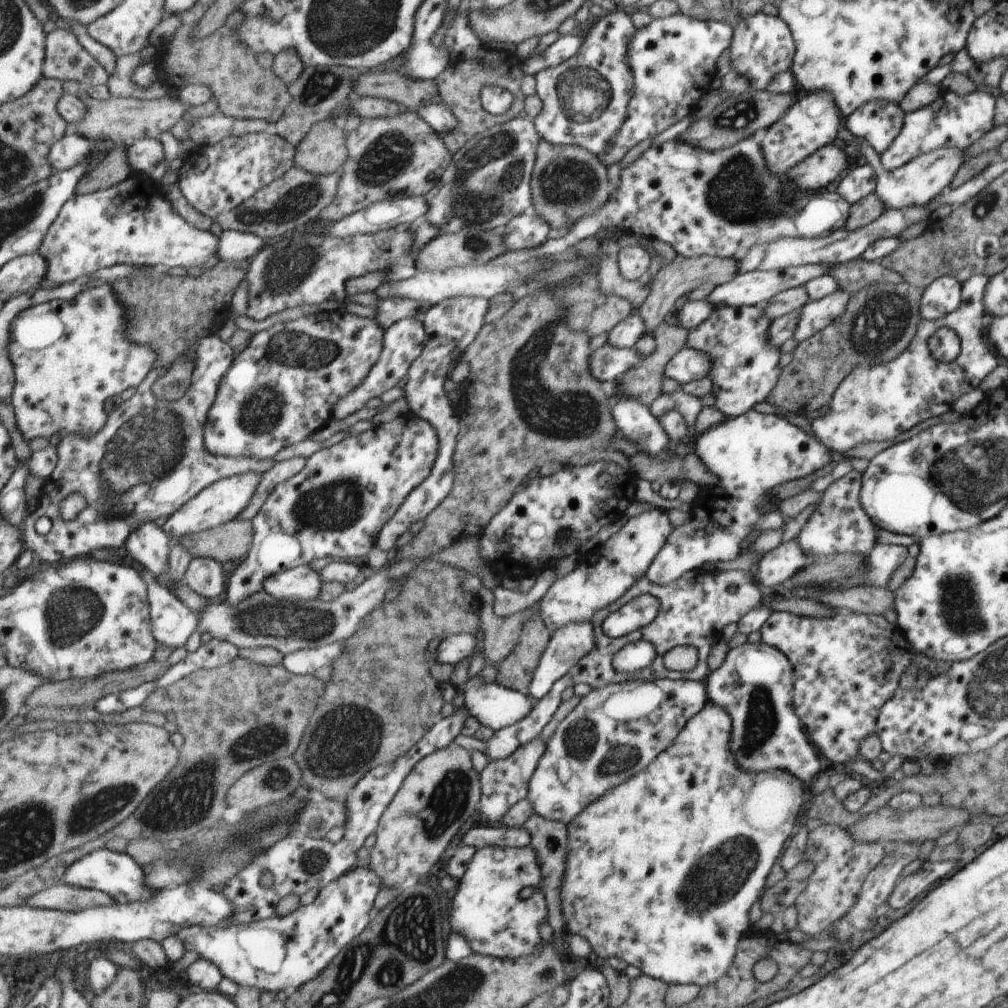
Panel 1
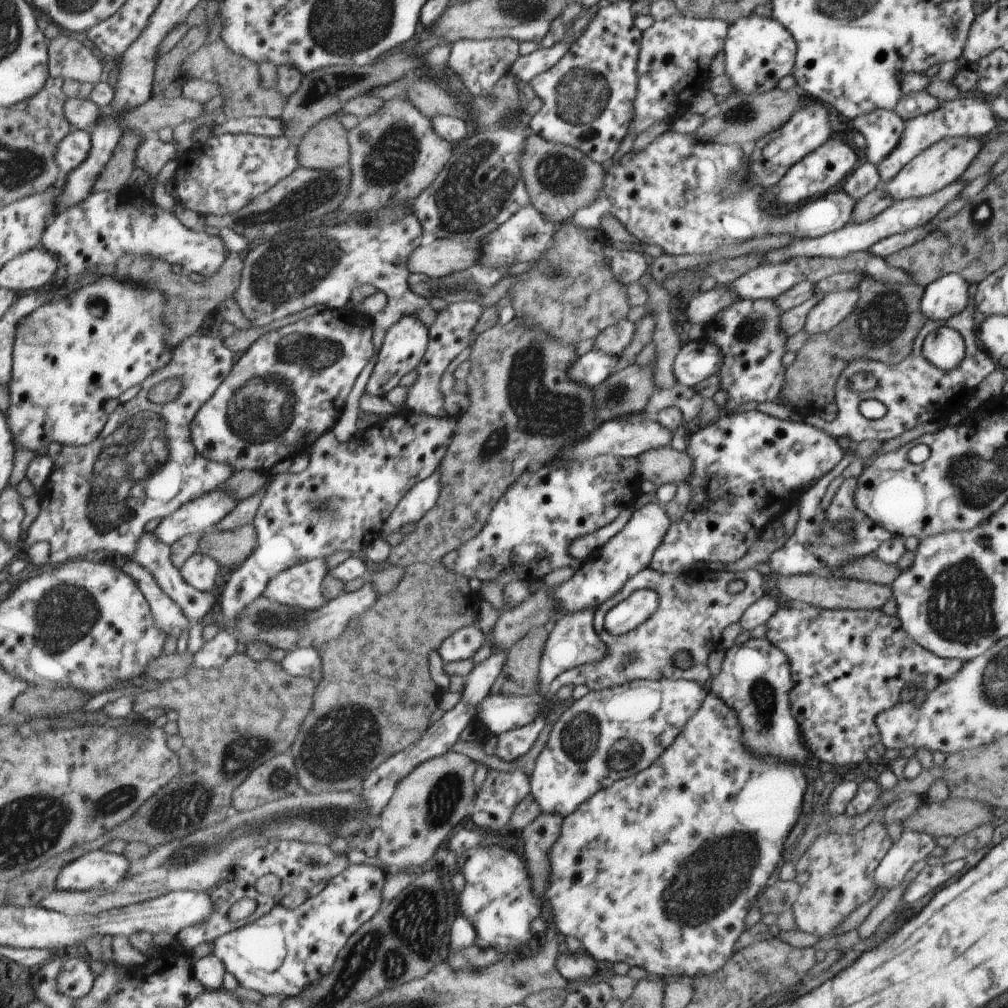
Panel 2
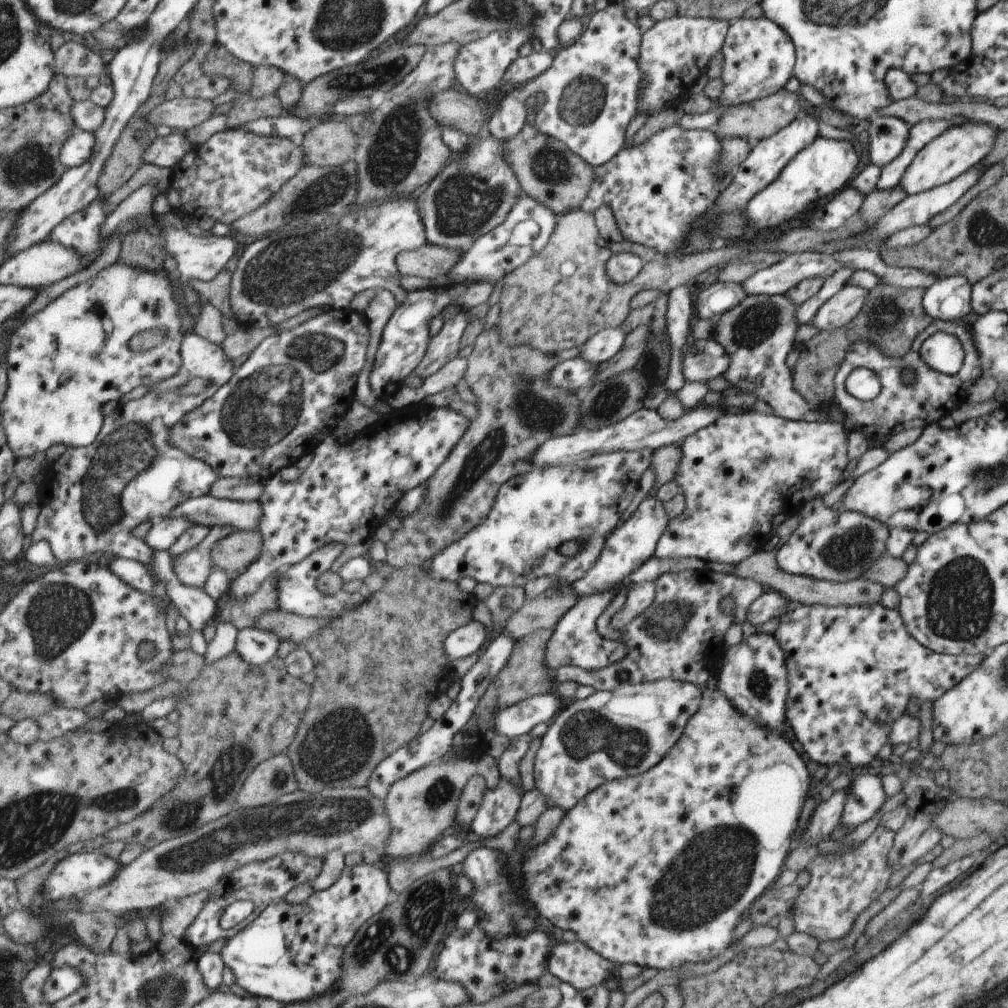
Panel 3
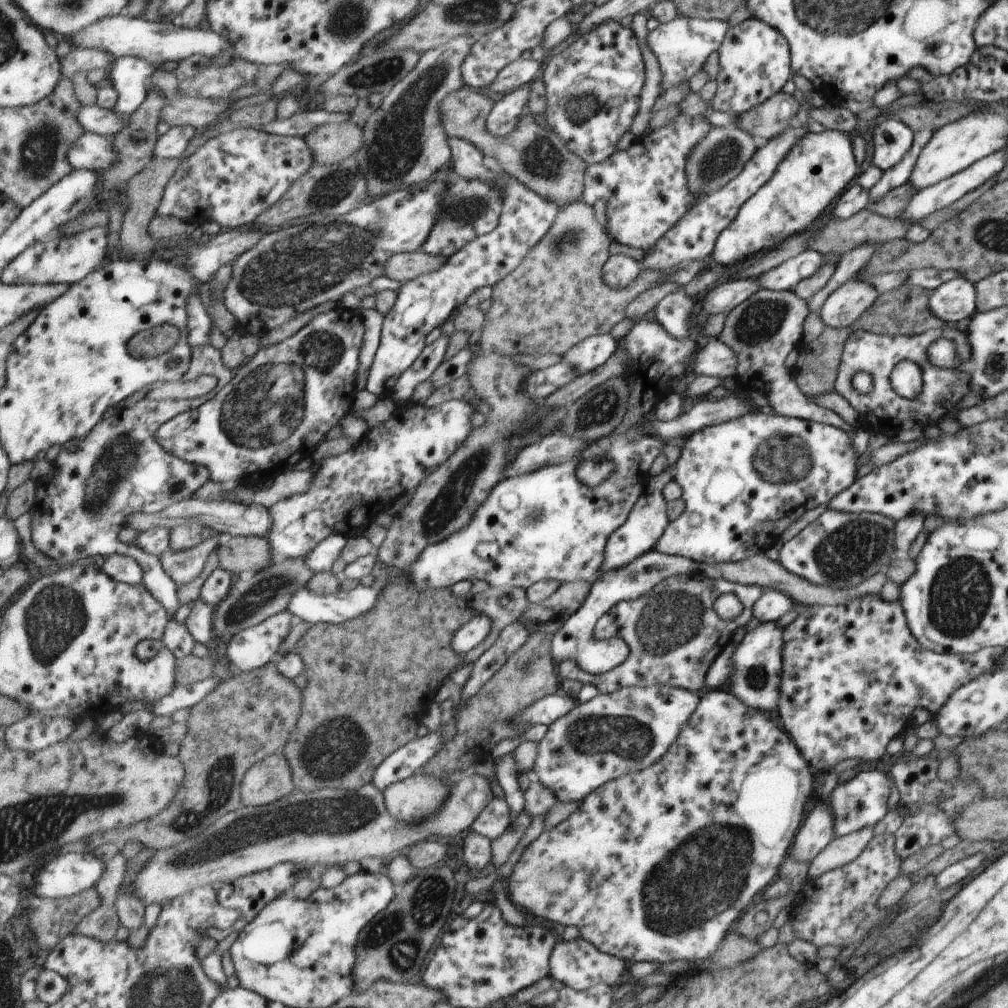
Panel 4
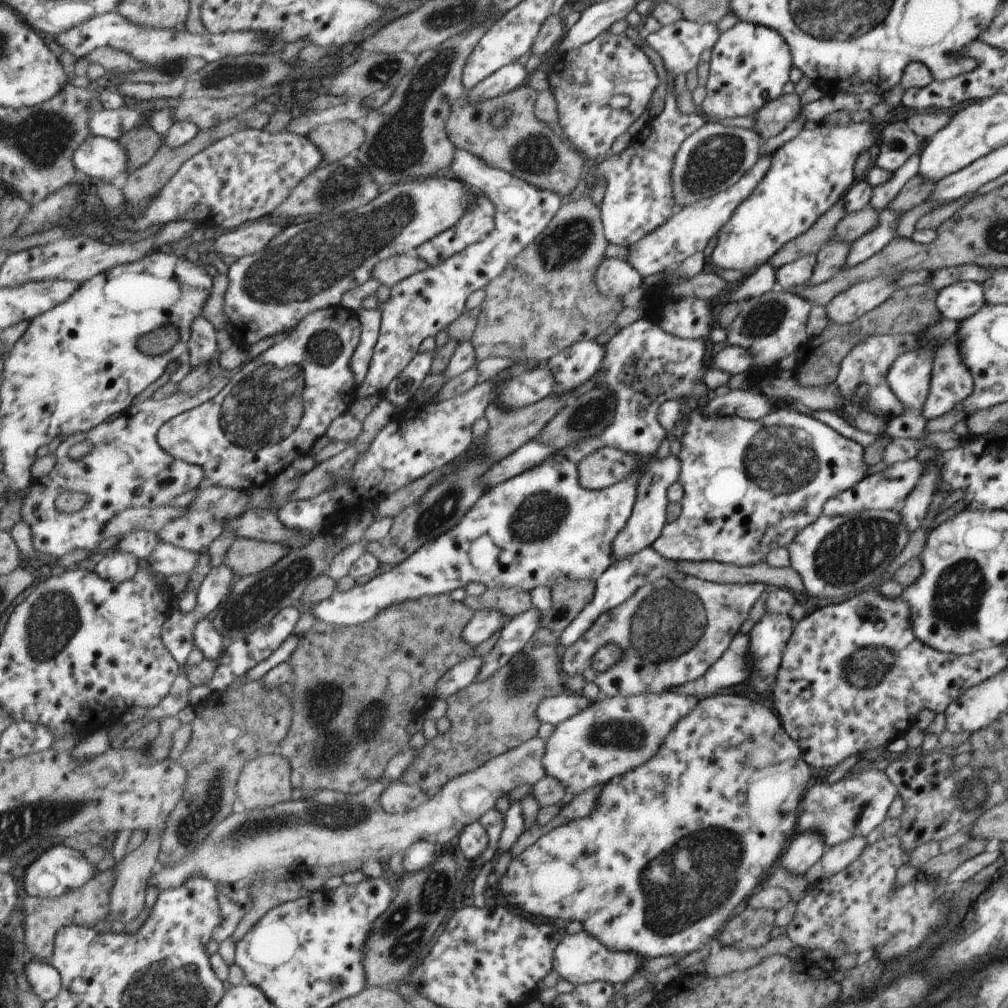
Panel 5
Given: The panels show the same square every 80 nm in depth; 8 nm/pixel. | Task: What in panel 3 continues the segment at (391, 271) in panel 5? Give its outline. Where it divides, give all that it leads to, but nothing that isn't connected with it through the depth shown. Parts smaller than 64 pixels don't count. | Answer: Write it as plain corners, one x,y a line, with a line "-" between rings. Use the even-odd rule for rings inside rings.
429,244
417,250
403,251
396,260
397,268
402,276
422,276
423,278
447,278
450,272
465,251
444,249

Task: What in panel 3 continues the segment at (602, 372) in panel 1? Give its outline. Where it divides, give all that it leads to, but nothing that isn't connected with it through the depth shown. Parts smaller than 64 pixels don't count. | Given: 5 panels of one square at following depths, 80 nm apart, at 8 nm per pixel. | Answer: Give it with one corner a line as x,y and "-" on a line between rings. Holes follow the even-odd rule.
574,357
556,364
548,376
549,382
555,388
563,390
589,388
594,382
595,367
593,363

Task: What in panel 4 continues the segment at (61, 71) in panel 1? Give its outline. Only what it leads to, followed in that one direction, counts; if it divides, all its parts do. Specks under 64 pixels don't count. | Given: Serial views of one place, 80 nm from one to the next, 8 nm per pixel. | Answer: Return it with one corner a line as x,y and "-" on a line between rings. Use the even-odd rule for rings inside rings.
71,46
72,51
61,60
62,72
65,77
71,78
80,70
91,72
97,68
109,68
109,64
113,62
113,66
117,58
101,49
80,49
77,46

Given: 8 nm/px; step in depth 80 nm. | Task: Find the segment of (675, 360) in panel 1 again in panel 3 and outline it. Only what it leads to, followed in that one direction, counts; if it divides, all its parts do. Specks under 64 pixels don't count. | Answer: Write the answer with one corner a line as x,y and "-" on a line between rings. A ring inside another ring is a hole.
713,338
690,340
681,357
682,377
685,382
710,381
722,375
730,363
725,349

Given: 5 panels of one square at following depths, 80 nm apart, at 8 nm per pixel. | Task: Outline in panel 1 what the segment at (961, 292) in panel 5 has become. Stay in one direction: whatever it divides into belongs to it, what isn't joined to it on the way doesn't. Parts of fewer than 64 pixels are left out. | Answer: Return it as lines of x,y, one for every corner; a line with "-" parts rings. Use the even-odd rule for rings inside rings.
941,276
925,288
921,296
921,319
938,320
954,312
961,303
961,285
953,276

